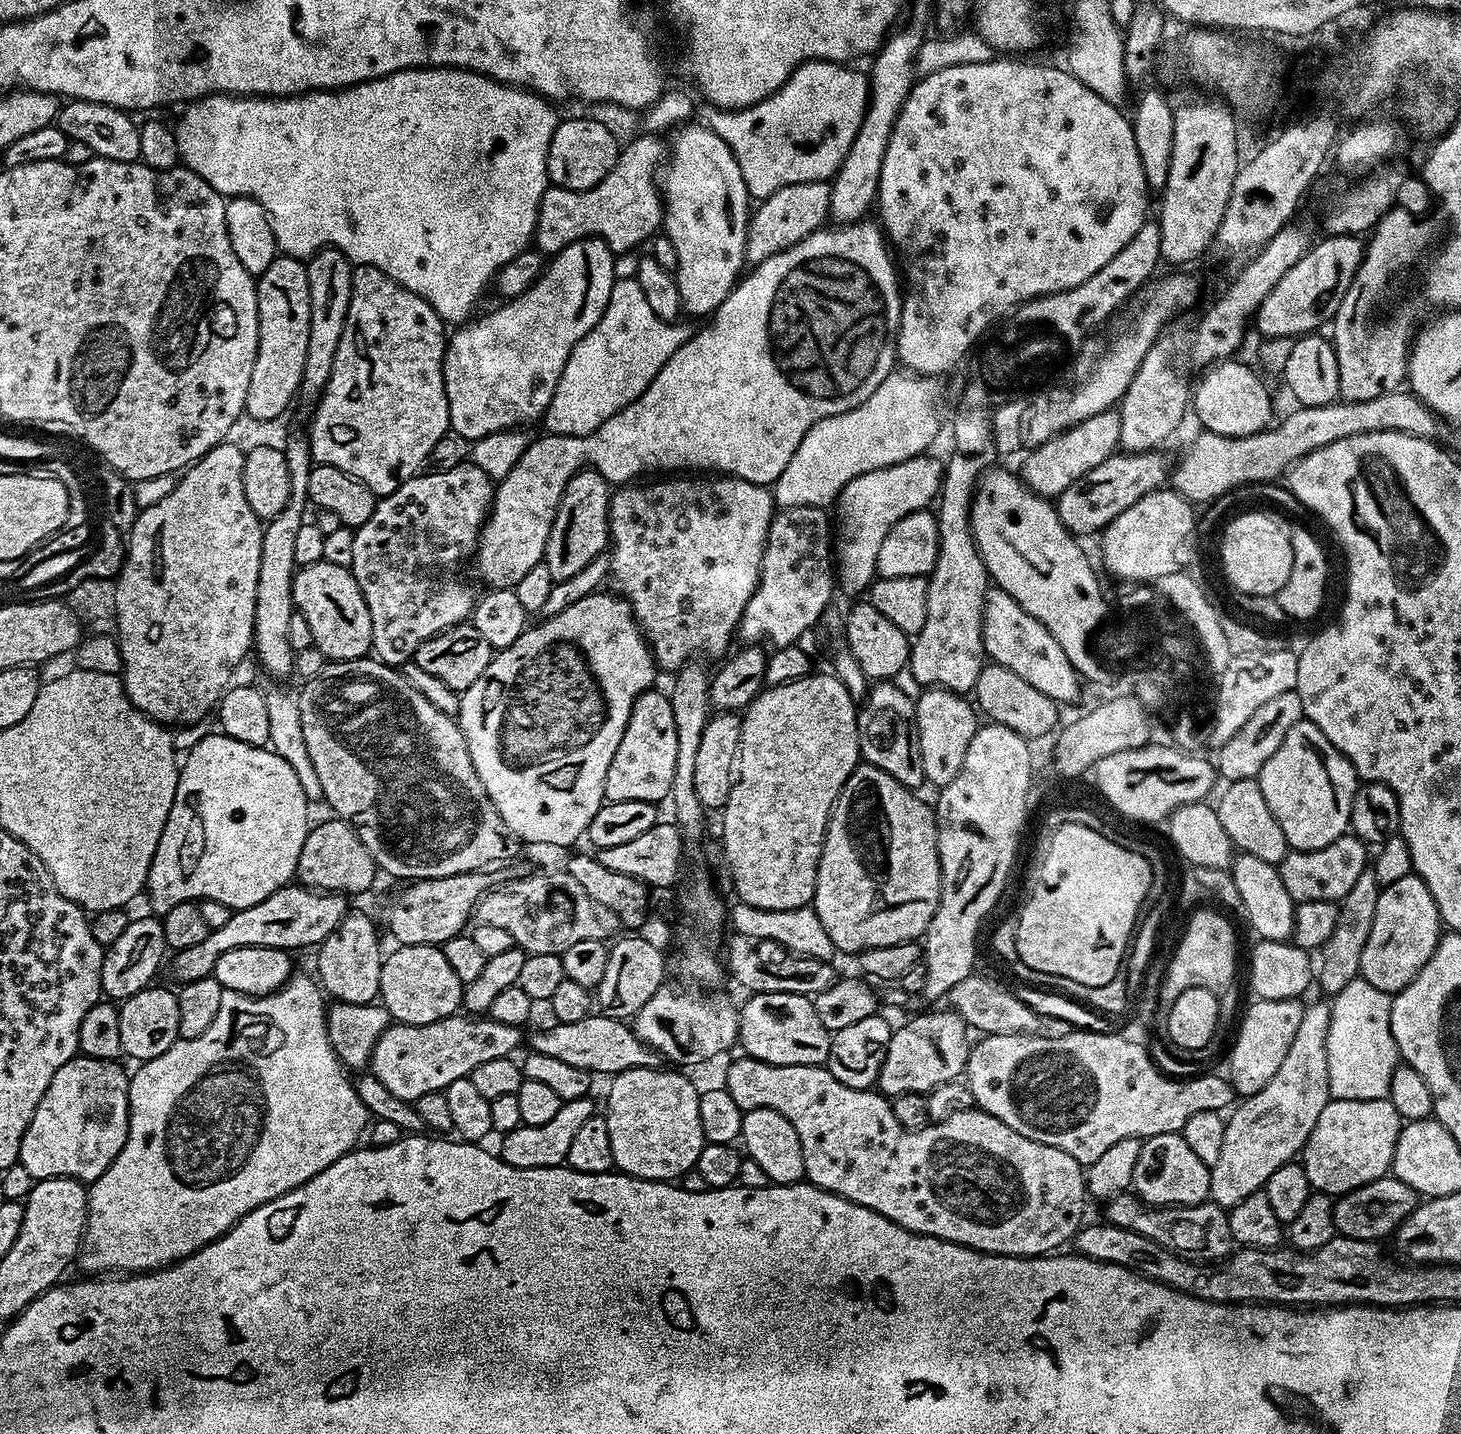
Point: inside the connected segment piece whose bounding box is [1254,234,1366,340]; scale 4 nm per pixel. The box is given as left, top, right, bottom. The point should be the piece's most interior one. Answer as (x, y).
(1308, 295)

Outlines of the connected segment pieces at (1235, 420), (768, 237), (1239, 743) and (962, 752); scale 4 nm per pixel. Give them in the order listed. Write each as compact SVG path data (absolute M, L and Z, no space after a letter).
M1229 358L1221 360L1209 367L1208 372L1200 380L1200 385L1195 385L1190 396L1190 408L1200 419L1200 428L1206 432L1213 432L1219 436L1252 436L1256 432L1265 431L1273 423L1272 400L1268 397L1268 388L1260 381L1260 376L1252 368L1239 364L1239 359Z
M827 181L788 184L765 197L749 217L747 240L744 243L745 259L752 264L764 262L766 258L795 247L811 232L819 231L829 217L830 188Z
M1295 690L1286 694L1278 694L1278 698L1264 703L1249 718L1246 726L1242 726L1242 730L1238 730L1238 734L1234 734L1234 738L1230 738L1230 742L1226 742L1221 748L1215 749L1214 767L1219 779L1224 780L1224 782L1257 779L1262 766L1266 766L1266 762L1270 762L1274 750L1278 750L1278 746L1282 746L1282 738L1286 738L1290 726L1294 726L1303 719L1302 698L1298 698Z
M925 687L919 697L915 697L916 705L916 749L922 754L922 770L925 781L929 785L936 784L937 789L945 788L954 782L954 774L962 770L962 762L966 759L966 750L970 746L970 738L974 738L978 727L978 712L971 703L968 704L963 695L943 687Z

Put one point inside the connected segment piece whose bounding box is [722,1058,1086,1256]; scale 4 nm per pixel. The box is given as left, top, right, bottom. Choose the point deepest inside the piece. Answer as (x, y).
(969, 1179)

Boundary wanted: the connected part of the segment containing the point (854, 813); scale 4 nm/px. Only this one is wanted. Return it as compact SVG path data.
M861 762L846 778L842 790L838 794L836 804L828 815L828 829L824 835L824 849L820 855L820 865L816 875L816 892L812 895L811 907L816 909L818 922L822 922L822 930L830 938L833 949L837 953L853 952L859 954L867 948L878 946L894 946L895 944L911 944L919 941L928 931L928 924L934 918L934 910L940 901L940 859L938 858L938 838L936 837L936 814L919 800L917 793L911 788L902 786L890 774L878 770L874 765Z

